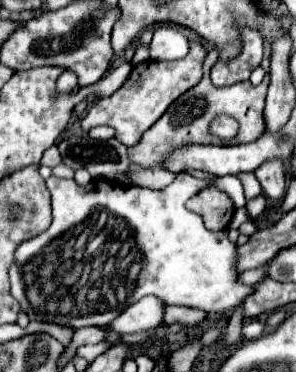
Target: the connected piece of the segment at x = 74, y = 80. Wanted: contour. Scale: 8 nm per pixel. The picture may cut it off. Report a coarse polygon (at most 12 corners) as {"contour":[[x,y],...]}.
{"contour":[[64,71],[58,79],[60,91],[72,91],[78,77],[72,71]]}

